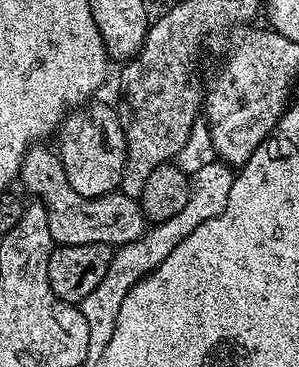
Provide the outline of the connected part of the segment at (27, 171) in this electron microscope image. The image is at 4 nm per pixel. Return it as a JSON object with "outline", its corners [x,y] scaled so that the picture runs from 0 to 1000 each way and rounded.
{"outline":[[[161,392],[97,398],[67,450],[64,493],[80,493],[87,515],[110,542],[130,545],[167,589],[167,643],[187,670],[271,670],[274,665],[355,665],[398,676],[462,654],[498,624],[502,608],[485,594],[465,548],[418,529],[378,523],[338,540],[261,534],[221,490],[221,458],[197,417]]]}

